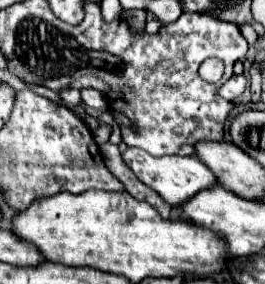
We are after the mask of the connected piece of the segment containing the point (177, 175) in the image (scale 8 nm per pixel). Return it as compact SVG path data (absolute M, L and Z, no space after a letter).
M128 147L126 153L122 153L122 157L124 157L124 163L134 171L134 175L144 185L154 189L172 207L178 207L178 205L186 203L198 191L212 189L212 187L218 185L216 175L202 161L198 161L196 157L152 157L146 151L134 149L134 147Z

